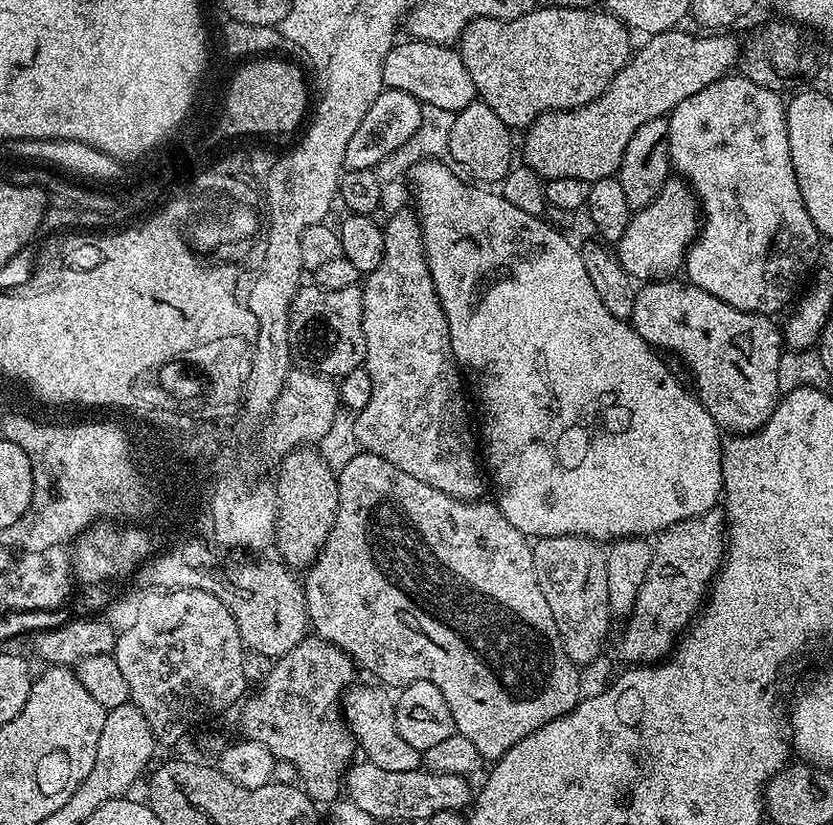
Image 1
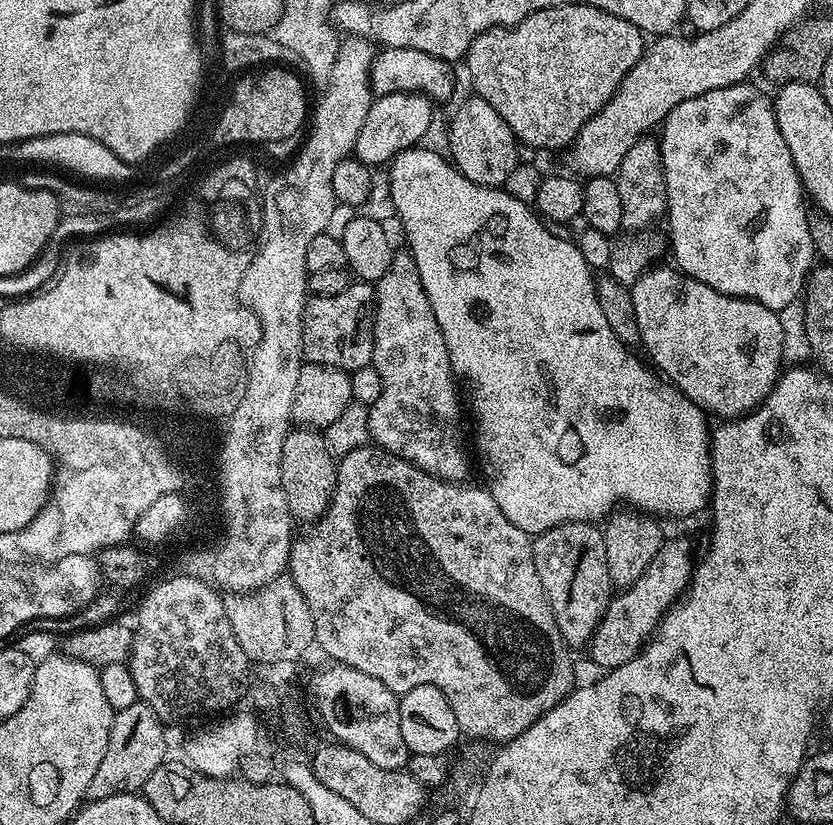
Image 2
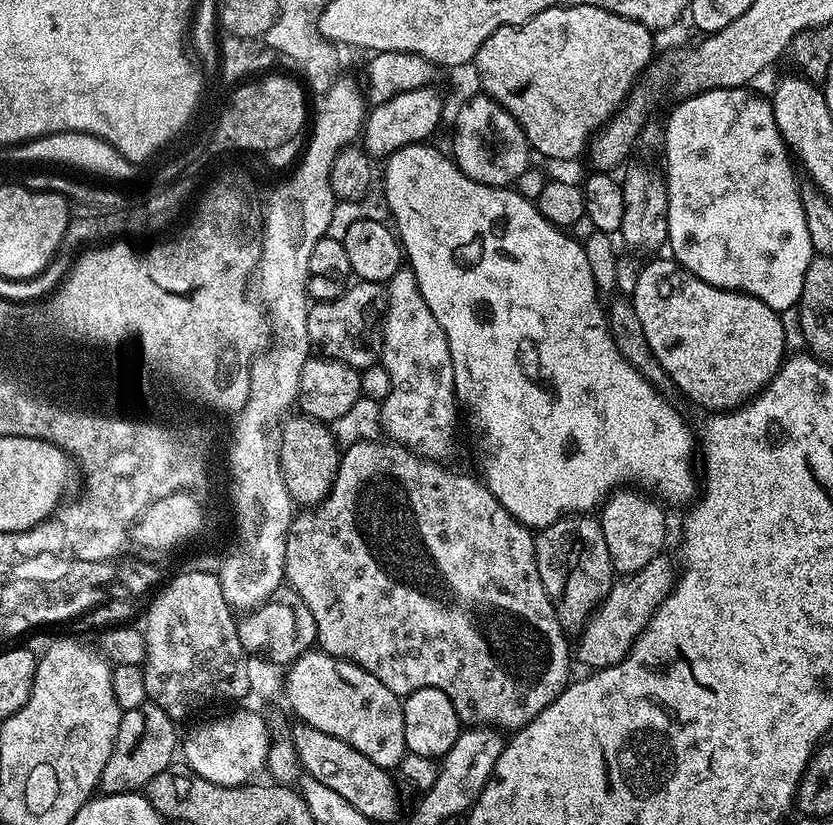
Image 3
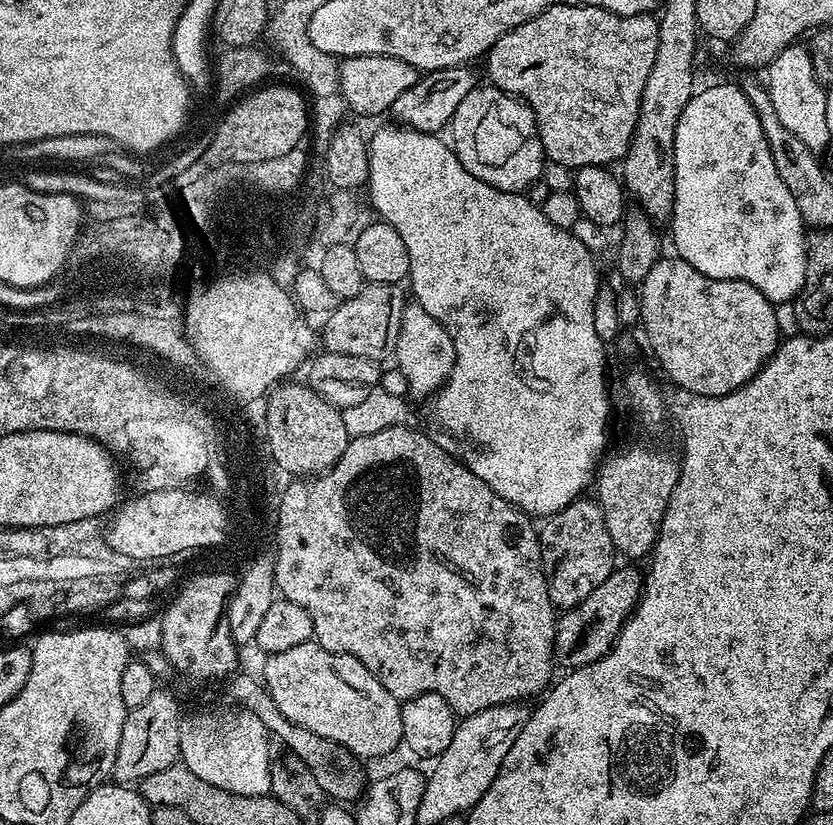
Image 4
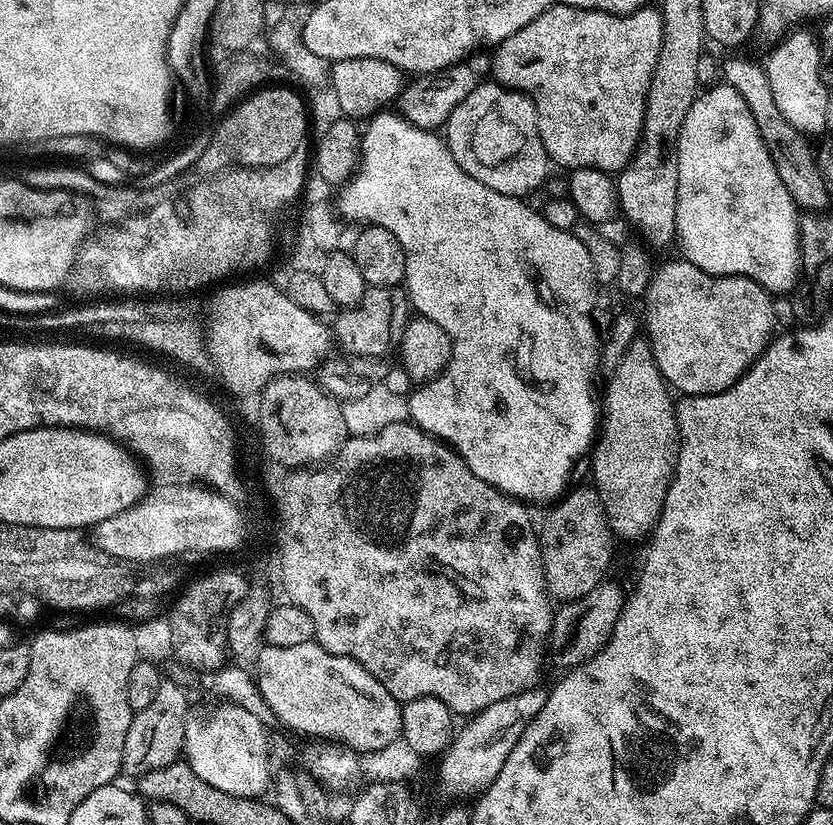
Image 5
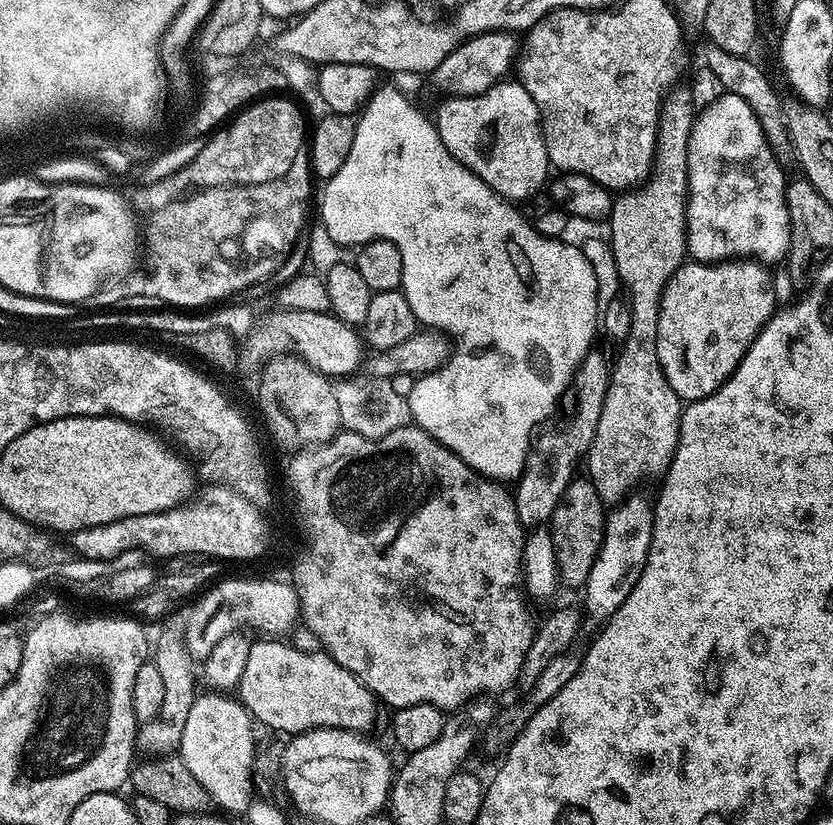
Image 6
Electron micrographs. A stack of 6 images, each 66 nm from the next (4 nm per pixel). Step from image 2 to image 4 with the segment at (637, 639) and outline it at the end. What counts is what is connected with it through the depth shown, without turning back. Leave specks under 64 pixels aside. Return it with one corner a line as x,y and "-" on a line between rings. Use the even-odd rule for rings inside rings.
617,567
580,603
579,608
569,608
559,613
556,622
554,660
564,670
580,668
590,662
598,662
616,644
616,635
636,610
640,594
644,591
644,576
636,568

